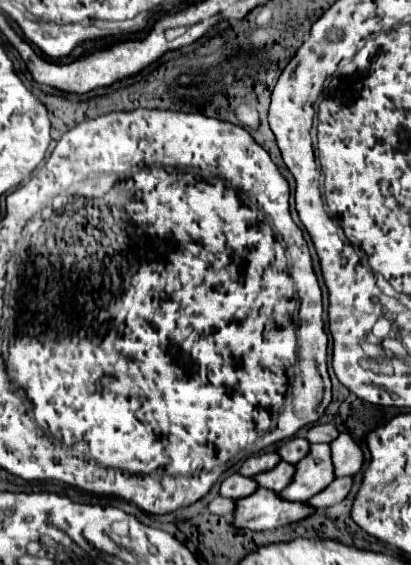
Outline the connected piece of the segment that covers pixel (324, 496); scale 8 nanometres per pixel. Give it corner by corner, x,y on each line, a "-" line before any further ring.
341,477
341,479
335,479
331,485
327,485
323,491
319,491
317,495
313,495
307,505
313,507
315,511
321,511
321,509
327,509
327,507
333,507
337,503
341,503
347,493
351,491
351,485
353,485
353,479
351,477

